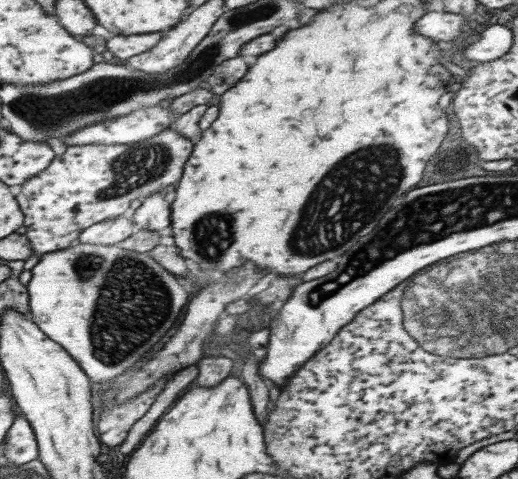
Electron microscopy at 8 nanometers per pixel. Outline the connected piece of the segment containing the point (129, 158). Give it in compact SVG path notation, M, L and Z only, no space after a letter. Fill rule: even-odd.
M164 130L144 144L130 146L74 146L56 156L50 166L20 186L16 196L24 214L26 238L34 256L24 260L24 270L34 268L40 256L56 252L78 242L80 232L100 220L128 214L130 200L148 198L154 192L174 184L194 144L174 130Z

